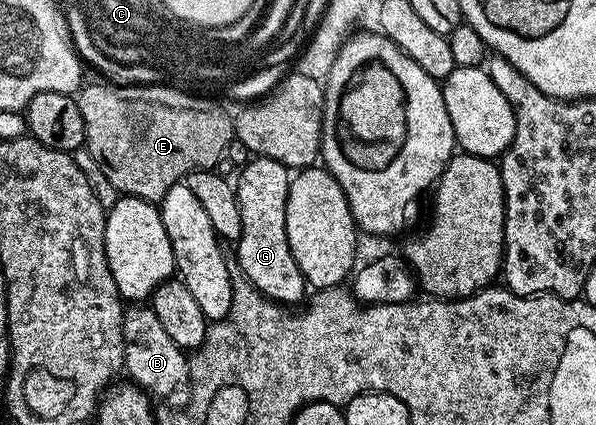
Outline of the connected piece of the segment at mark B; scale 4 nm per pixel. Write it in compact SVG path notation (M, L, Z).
M134 305L125 310L123 321L125 372L135 384L151 396L168 397L180 387L189 384L189 358L180 349L165 327L146 305Z

